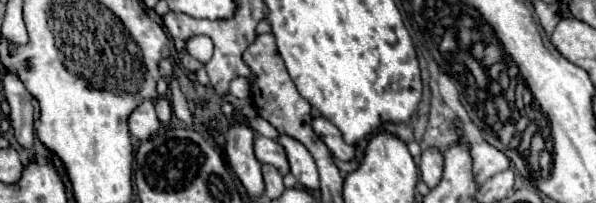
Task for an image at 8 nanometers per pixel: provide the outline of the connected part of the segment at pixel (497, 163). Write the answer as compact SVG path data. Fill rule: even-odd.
M488 142L472 144L470 156L472 156L472 162L474 162L472 172L474 172L474 178L476 178L476 184L484 184L494 174L510 168L510 160L506 158L506 154L502 154L500 150L490 146Z

